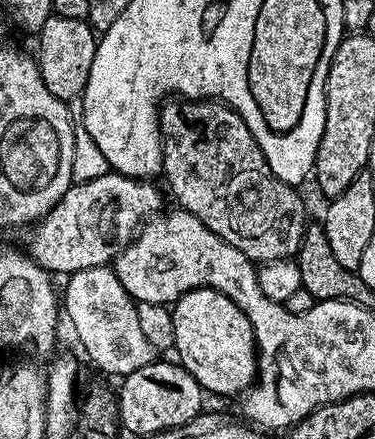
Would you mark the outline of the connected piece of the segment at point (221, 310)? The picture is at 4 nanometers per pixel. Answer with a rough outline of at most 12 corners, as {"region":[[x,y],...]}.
{"region":[[215,289],[173,302],[174,348],[207,394],[250,388],[248,315]]}

